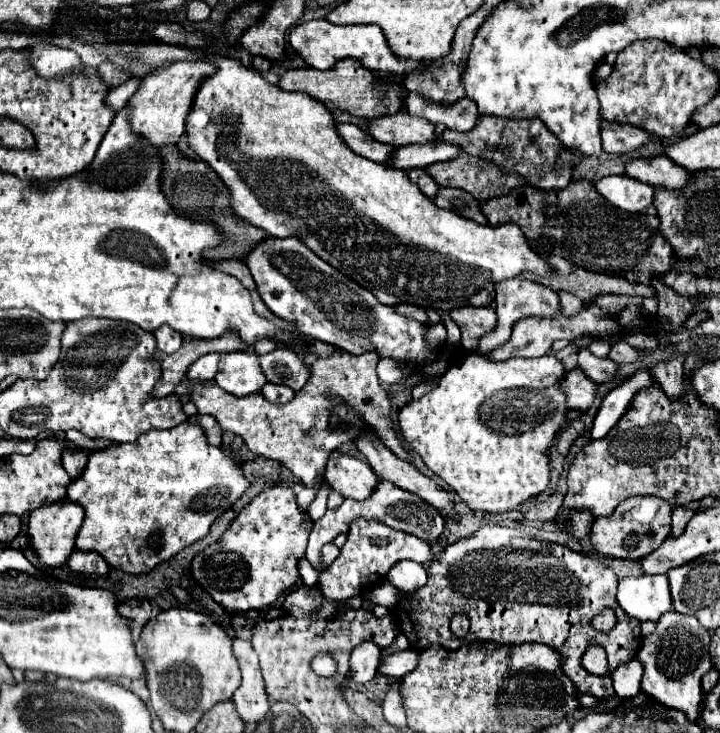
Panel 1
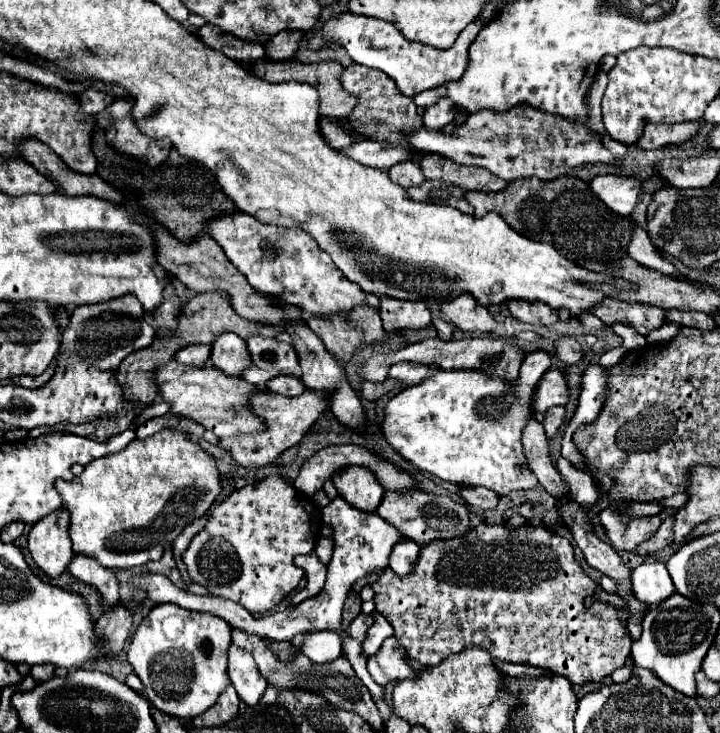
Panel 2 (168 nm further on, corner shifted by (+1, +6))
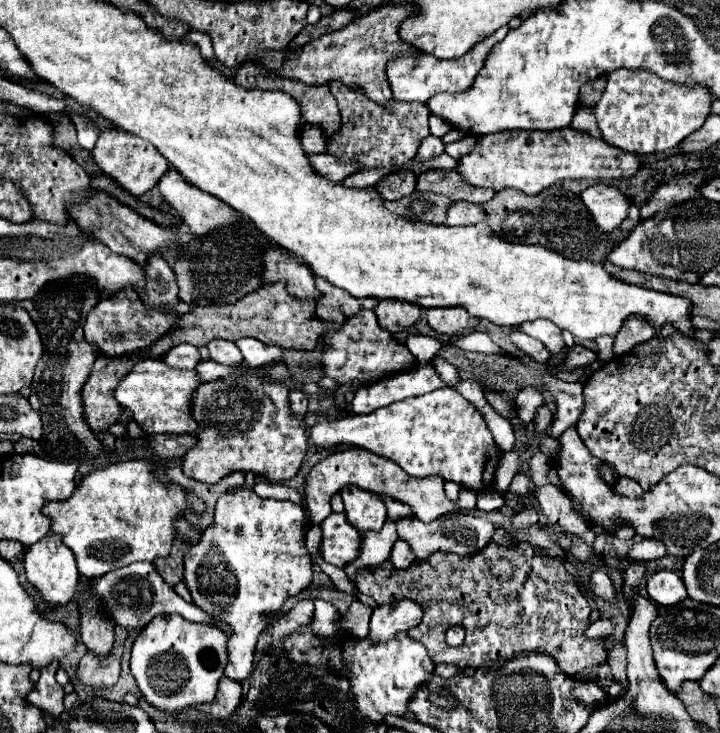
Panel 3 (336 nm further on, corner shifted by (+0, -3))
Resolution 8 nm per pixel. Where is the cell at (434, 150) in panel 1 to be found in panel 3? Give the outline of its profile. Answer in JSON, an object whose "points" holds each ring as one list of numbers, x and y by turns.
{"points":[[309,154,309,164,311,168,315,168,315,172,319,172,331,182,341,182,343,178,357,172,355,164,351,164,349,160,331,156,331,154]]}

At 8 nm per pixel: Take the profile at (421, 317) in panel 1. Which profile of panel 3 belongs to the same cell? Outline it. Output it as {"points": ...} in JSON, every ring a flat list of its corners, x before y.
{"points":[[381,300,373,312,377,314,379,326,391,334,409,330,421,316,421,308,405,300]]}

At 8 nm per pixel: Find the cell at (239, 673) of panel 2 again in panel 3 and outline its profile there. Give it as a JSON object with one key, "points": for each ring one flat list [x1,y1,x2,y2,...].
{"points":[[241,488,217,500,215,520,199,544,185,556,185,578,195,606,225,626,229,662,225,676,243,682,253,672,257,638,267,614,277,614,283,602,311,584,311,558,303,536,305,512,299,504,259,498]]}

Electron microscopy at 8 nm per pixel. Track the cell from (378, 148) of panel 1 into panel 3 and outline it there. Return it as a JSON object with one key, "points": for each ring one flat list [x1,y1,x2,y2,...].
{"points":[[301,124,299,140,303,144,303,150,307,154,323,154,327,152,327,140,321,134,321,128,315,128,311,124]]}

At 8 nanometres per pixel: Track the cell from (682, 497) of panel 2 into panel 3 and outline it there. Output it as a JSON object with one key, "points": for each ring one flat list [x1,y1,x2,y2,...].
{"points":[[621,476,617,482,615,482,615,490,623,496,631,496,631,498,637,498,643,494,643,488,633,480,633,478,627,478,627,476]]}

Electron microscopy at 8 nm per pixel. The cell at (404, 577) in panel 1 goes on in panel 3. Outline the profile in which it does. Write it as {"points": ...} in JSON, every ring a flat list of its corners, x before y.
{"points":[[397,540,391,550,391,562,397,570,407,570,415,562,415,554,411,552,411,546,403,540]]}

